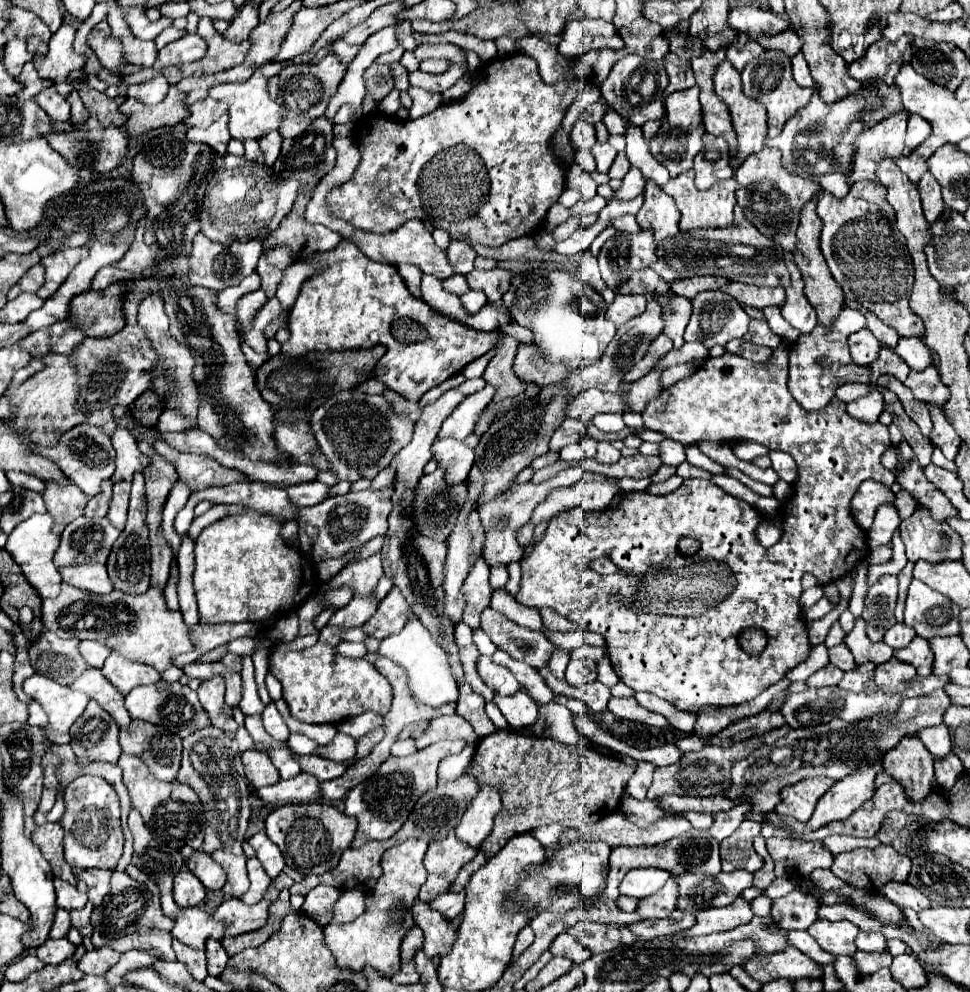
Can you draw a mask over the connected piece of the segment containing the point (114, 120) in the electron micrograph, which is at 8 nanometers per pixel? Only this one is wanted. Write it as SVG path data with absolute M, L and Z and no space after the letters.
M83 84L79 88L79 96L81 96L87 112L95 114L95 118L101 122L101 126L121 126L125 122L119 112L121 102L125 100L123 96L109 98L103 92L93 90L89 84Z

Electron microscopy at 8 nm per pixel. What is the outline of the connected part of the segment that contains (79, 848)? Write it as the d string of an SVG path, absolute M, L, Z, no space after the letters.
M81 776L81 778L73 780L63 790L63 796L65 796L65 814L59 822L63 824L63 832L65 832L63 846L65 846L67 864L77 866L77 868L107 868L107 870L113 870L117 860L123 854L123 830L121 830L121 820L119 820L121 810L119 810L119 798L117 798L115 790L103 778Z

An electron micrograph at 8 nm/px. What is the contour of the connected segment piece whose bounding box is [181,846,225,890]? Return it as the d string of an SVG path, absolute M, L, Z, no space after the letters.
M189 846L181 848L181 854L185 858L185 866L201 880L201 884L207 890L221 890L225 884L225 870L205 852L193 850Z

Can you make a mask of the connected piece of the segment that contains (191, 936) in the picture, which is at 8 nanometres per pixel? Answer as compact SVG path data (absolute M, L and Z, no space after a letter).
M171 894L161 896L161 906L163 906L163 914L171 916L175 920L175 928L171 930L171 934L179 942L183 942L195 950L205 950L205 940L223 938L223 932L225 932L223 922L213 920L213 916L209 916L201 908L197 908L197 906L179 908Z

